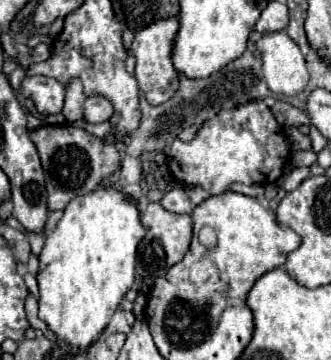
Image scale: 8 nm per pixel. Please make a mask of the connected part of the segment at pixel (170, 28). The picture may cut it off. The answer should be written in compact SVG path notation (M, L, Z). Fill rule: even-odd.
M176 17L152 21L152 23L144 25L140 31L136 31L132 47L130 47L132 55L136 57L138 87L144 91L146 99L152 105L160 105L160 103L168 101L178 87L178 77L180 75L172 65L172 43L174 43L176 31L178 31L178 19Z

